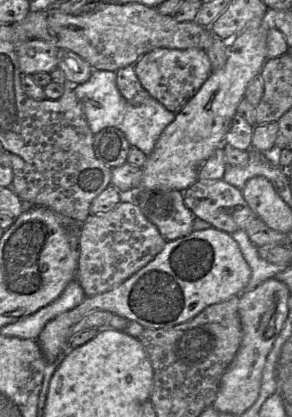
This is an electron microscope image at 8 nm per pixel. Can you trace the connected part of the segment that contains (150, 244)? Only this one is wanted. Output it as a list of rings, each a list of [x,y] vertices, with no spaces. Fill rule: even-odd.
[[[124,198],[112,210],[90,214],[82,223],[76,280],[86,297],[107,292],[148,264],[163,249],[166,242],[135,201]]]

